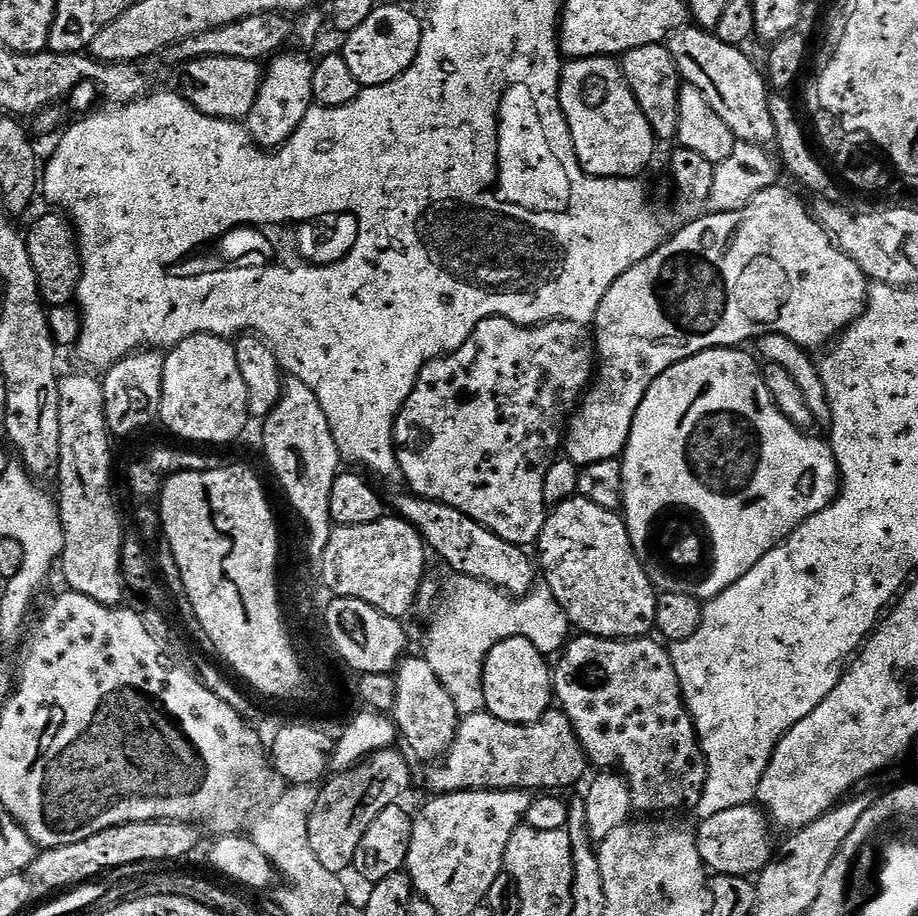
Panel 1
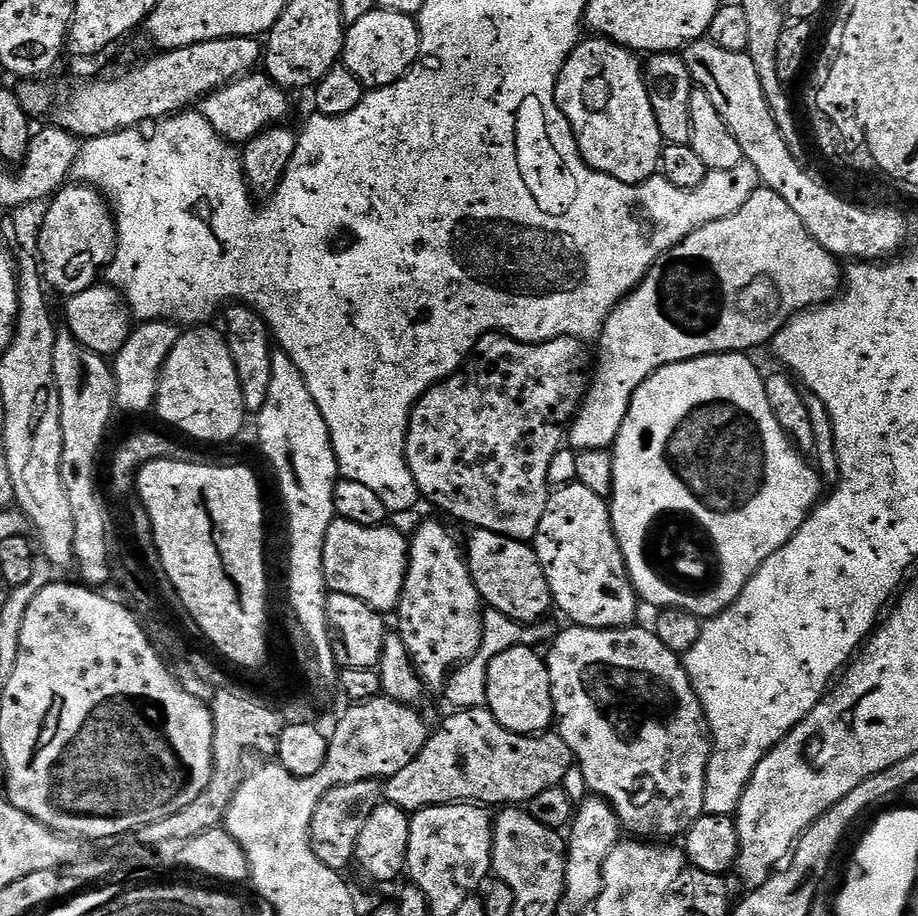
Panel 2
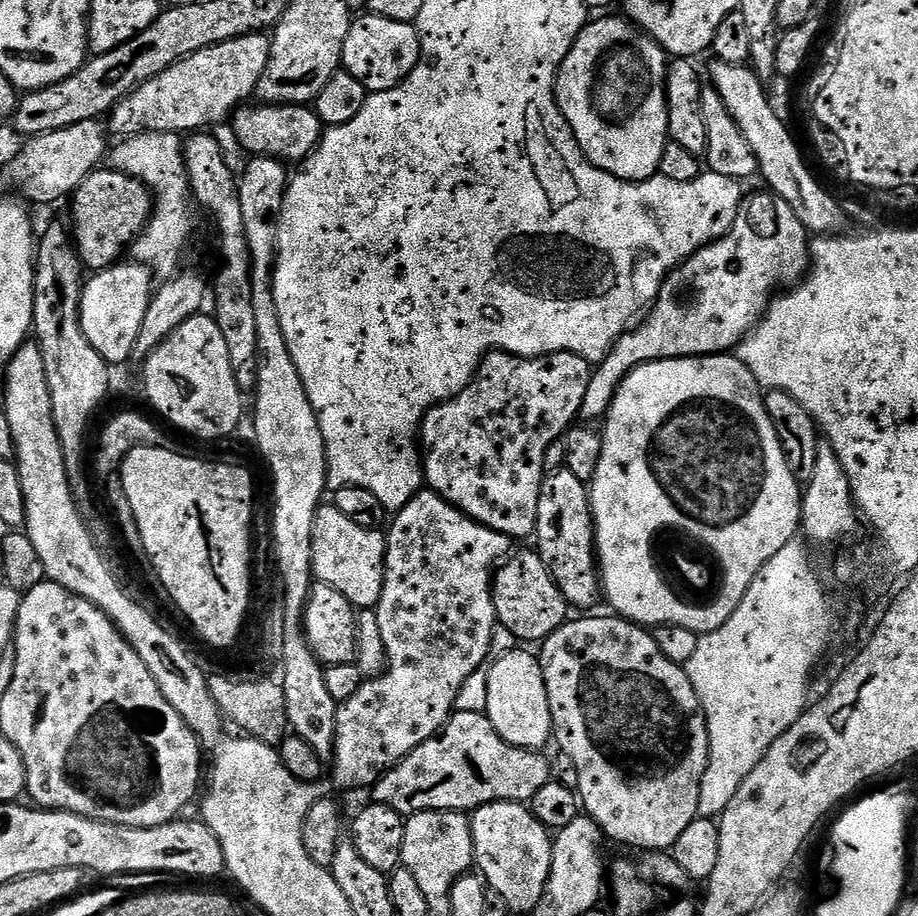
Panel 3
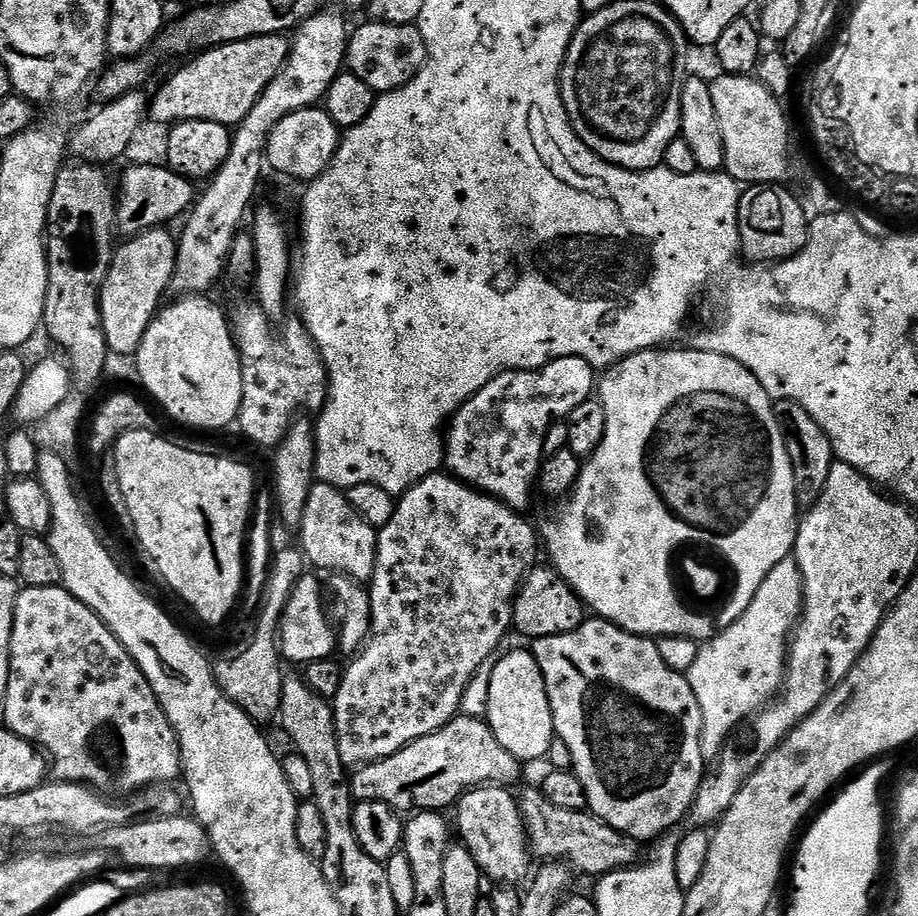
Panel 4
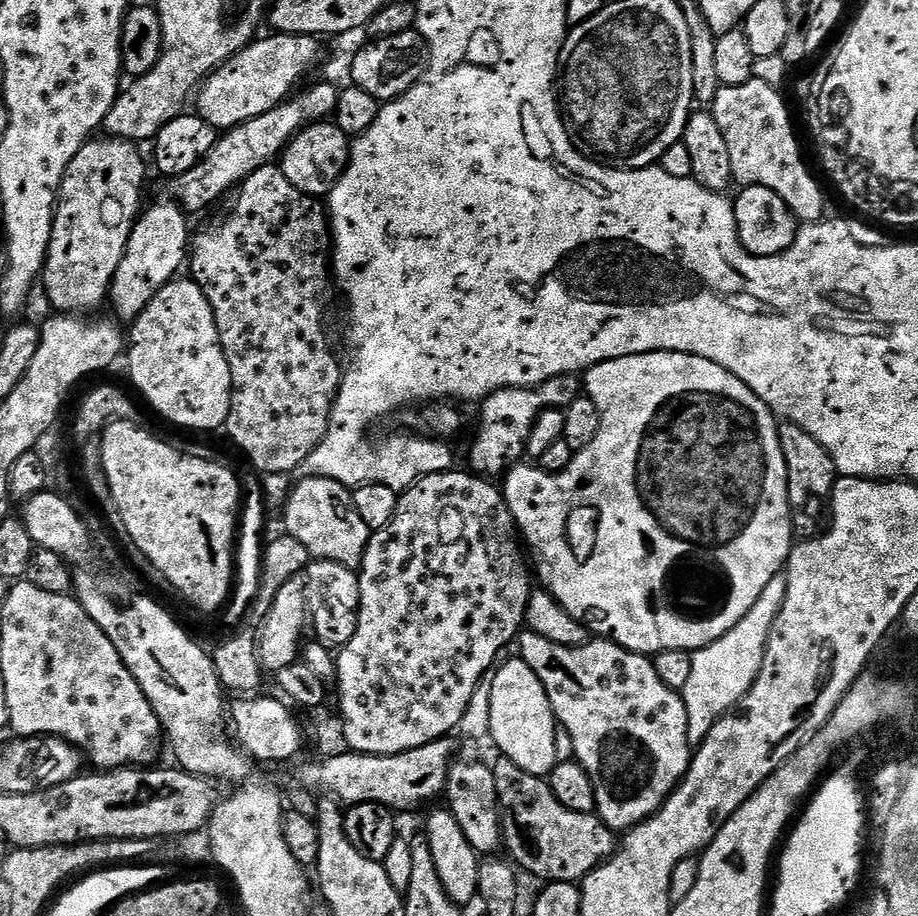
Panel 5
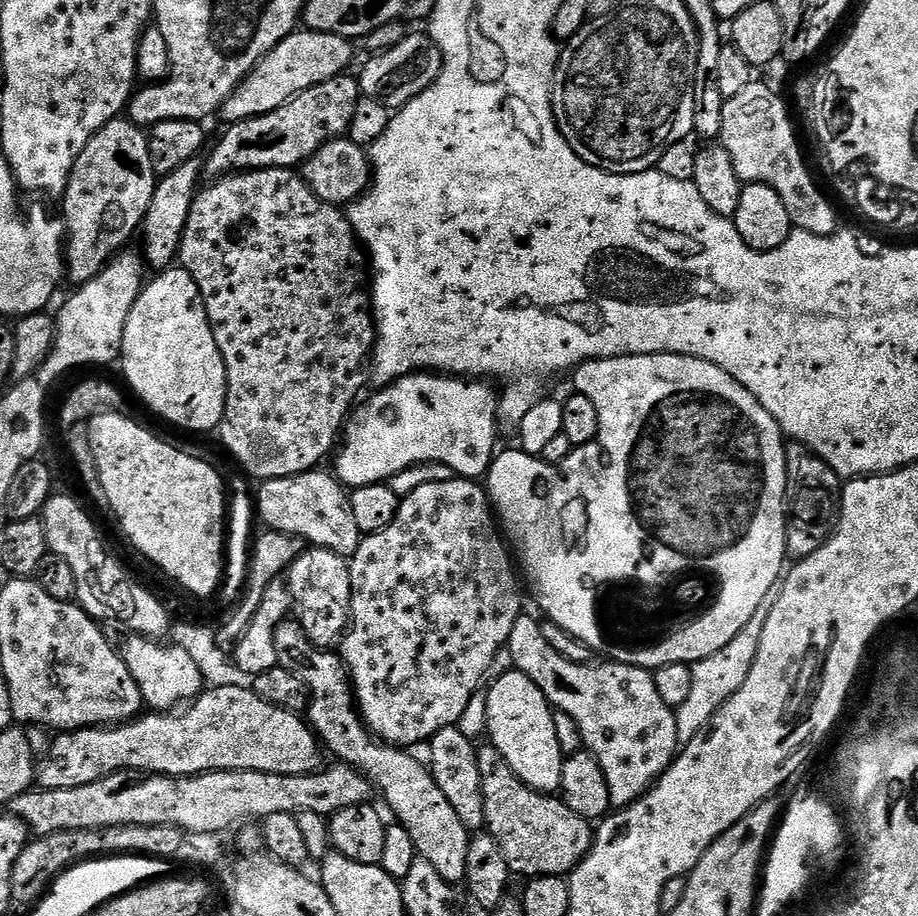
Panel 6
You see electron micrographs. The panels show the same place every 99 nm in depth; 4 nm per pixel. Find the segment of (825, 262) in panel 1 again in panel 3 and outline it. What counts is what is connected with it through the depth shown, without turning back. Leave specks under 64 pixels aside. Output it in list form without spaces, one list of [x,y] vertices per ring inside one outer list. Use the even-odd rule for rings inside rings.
[[[771,191],[756,192],[735,209],[728,233],[699,248],[689,260],[669,272],[660,288],[656,303],[633,327],[618,338],[603,364],[595,365],[580,416],[596,422],[607,417],[616,391],[626,377],[649,360],[679,360],[681,356],[715,356],[735,349],[745,336],[764,319],[769,304],[781,290],[791,289],[804,279],[810,267],[810,236],[798,214],[781,196]]]

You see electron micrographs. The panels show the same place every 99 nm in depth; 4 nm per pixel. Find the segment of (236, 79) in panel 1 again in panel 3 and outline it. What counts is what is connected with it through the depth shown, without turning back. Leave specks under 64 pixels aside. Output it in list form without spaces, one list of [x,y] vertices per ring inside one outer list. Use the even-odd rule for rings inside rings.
[[[248,102],[230,117],[236,140],[252,156],[275,156],[285,162],[302,162],[320,144],[326,125],[318,118],[315,107],[306,104],[266,104]]]

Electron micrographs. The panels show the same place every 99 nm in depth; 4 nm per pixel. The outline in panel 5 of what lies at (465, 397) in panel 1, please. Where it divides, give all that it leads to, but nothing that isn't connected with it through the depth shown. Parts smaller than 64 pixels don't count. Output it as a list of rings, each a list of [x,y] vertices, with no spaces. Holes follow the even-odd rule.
[[[579,375],[555,376],[537,388],[503,388],[497,392],[483,397],[484,405],[480,408],[480,425],[476,428],[476,433],[472,436],[472,445],[468,448],[468,460],[471,471],[477,476],[485,478],[500,478],[507,473],[508,469],[521,463],[525,459],[528,451],[528,439],[530,430],[534,430],[534,422],[547,408],[566,409],[571,406],[582,394],[582,380]]]

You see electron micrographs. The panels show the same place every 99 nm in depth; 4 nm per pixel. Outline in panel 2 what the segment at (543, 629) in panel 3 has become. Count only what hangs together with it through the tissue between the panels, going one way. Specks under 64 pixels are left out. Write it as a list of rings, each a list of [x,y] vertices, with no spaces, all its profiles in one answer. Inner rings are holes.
[[[473,528],[467,533],[466,559],[468,569],[474,578],[481,601],[491,611],[506,614],[519,624],[534,624],[545,619],[548,611],[553,611],[550,582],[542,574],[542,566],[536,557],[536,549],[531,543],[515,540],[490,530]]]

